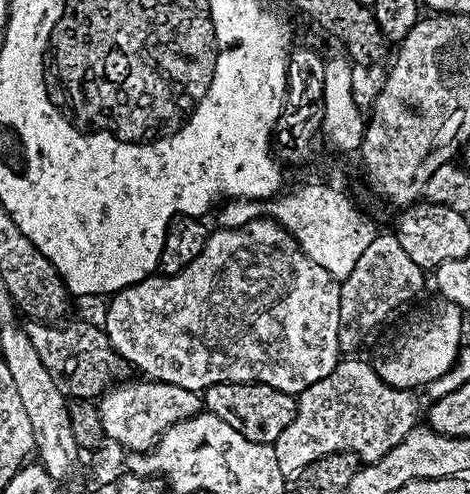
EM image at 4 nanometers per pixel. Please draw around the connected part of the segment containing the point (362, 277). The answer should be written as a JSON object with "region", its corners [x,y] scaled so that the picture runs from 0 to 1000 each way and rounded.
{"region":[[[796,474],[789,496],[772,504],[772,520],[755,528],[755,545],[723,567],[721,593],[721,698],[728,713],[751,715],[760,700],[860,613],[870,613],[904,581],[906,551],[874,520],[857,496],[849,496],[843,474]]]}

